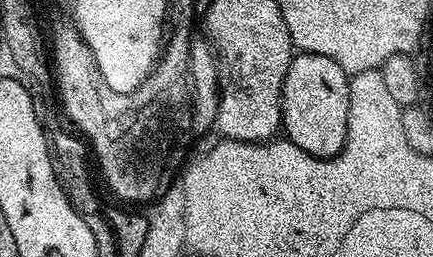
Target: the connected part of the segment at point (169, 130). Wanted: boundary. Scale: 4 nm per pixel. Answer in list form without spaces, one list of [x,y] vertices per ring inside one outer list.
[[[52,19],[48,28],[49,49],[58,46],[58,59],[52,62],[54,82],[58,85],[57,101],[64,114],[66,109],[69,125],[85,139],[93,157],[94,154],[98,157],[98,166],[111,192],[126,204],[150,204],[162,198],[173,182],[175,185],[187,161],[186,149],[188,152],[192,146],[190,129],[194,126],[196,107],[189,58],[182,58],[182,78],[166,78],[166,62],[159,57],[154,64],[158,74],[148,75],[140,88],[129,94],[132,104],[120,112],[120,118],[112,118],[112,114],[104,110],[102,101],[94,102],[102,73],[92,56],[92,48],[78,38],[66,20]]]

